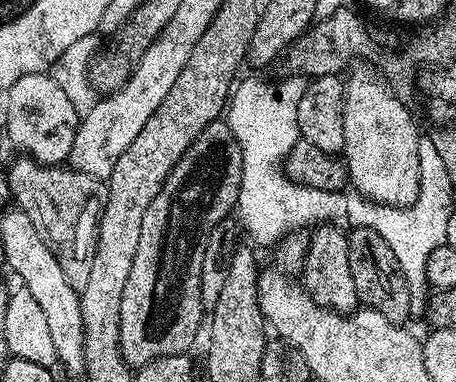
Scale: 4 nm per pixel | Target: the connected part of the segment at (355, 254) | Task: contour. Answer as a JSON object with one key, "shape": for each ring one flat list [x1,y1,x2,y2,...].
{"shape":[[355,226,348,231,347,260,351,260,351,276,355,276,357,297,368,309,383,312,387,320,398,324,408,323,411,317,409,301,411,292,407,288,407,280,395,260,395,252,391,252,391,244,375,232,370,226]]}

